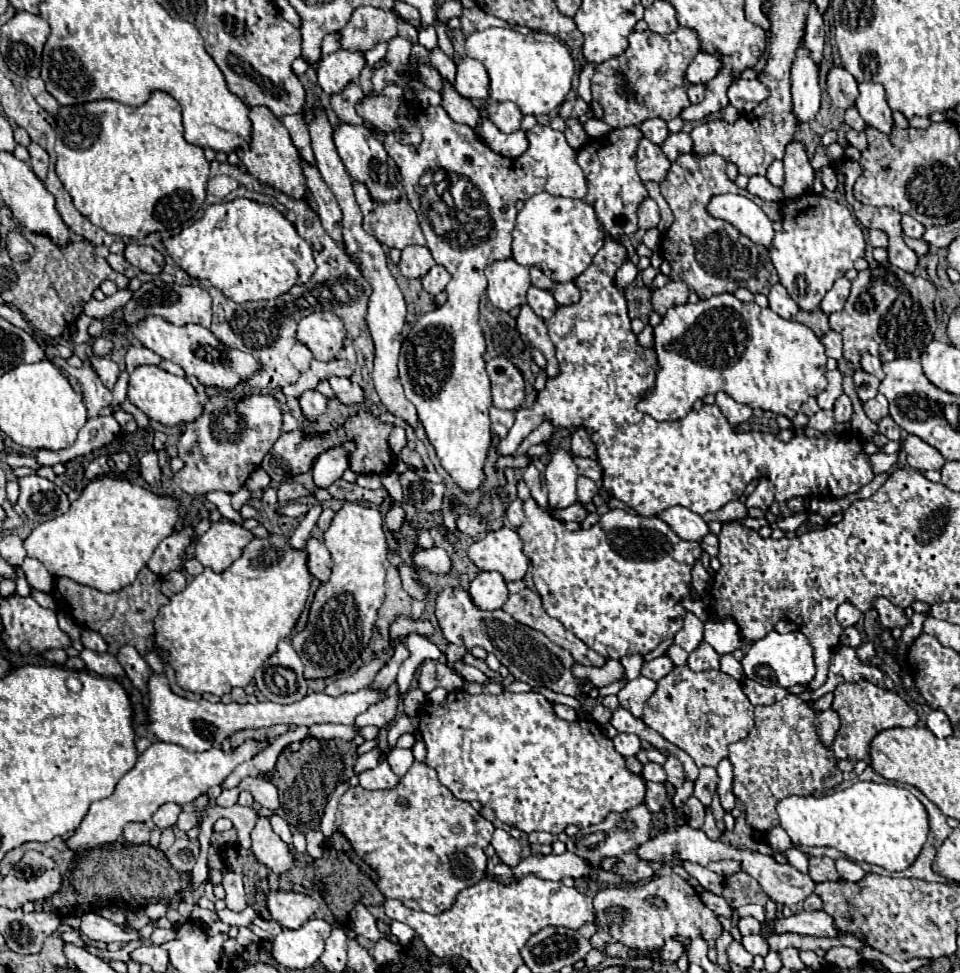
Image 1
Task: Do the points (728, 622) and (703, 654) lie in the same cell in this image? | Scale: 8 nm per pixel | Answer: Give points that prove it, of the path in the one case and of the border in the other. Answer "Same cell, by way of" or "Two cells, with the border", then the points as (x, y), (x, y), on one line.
Two cells, with the border (703, 640), (721, 656)

